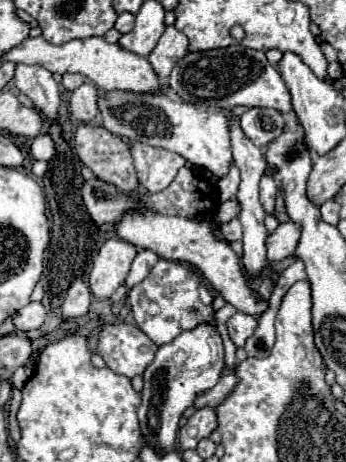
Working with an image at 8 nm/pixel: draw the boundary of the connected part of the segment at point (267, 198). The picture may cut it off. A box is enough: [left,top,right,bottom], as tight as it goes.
[259,175,277,213]

